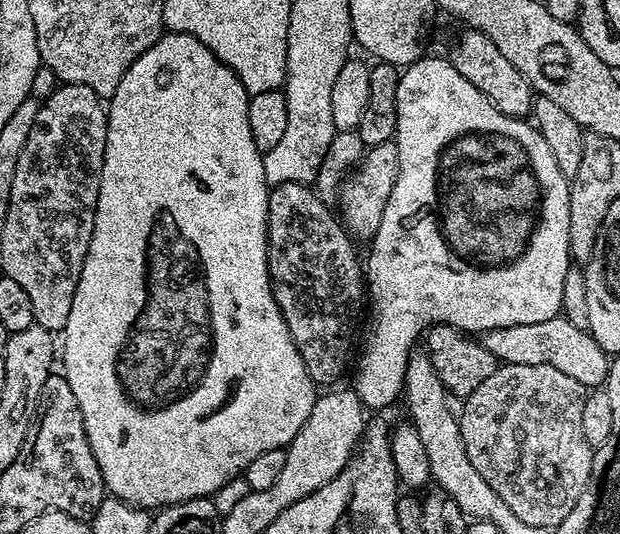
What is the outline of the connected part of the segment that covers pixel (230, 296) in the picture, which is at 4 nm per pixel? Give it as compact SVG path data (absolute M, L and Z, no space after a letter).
M165 32L156 40L149 49L141 52L133 64L129 64L129 72L121 76L121 84L117 84L117 92L113 92L107 106L107 143L105 144L105 156L103 157L103 171L101 172L101 184L97 196L97 208L95 209L95 223L93 224L93 236L89 240L89 252L85 256L85 264L81 268L81 280L77 284L77 292L73 292L73 308L69 312L69 320L61 332L61 373L69 380L69 388L73 388L73 396L77 396L77 404L81 408L81 414L85 420L87 439L93 448L93 454L97 456L97 462L101 468L103 483L114 497L125 500L134 506L142 506L144 510L158 511L165 506L172 506L185 500L194 498L211 498L215 496L222 486L227 486L235 477L242 475L249 464L261 452L281 450L287 447L301 432L305 420L309 420L309 412L313 412L313 404L317 397L317 384L309 376L305 368L305 360L293 340L293 336L283 314L279 310L277 300L271 291L271 277L267 267L267 213L269 212L269 196L271 190L265 176L263 167L263 155L259 153L257 144L253 144L253 132L249 132L249 104L247 89L241 84L239 77L227 67L224 62L217 60L201 40L197 40L188 34Z

